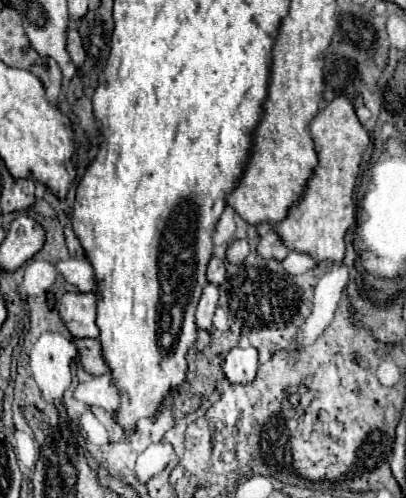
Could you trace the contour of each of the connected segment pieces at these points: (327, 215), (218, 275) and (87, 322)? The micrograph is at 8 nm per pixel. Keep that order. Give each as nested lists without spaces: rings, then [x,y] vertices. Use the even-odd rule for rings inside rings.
[[[346,96],[334,98],[324,110],[320,110],[312,124],[312,138],[318,152],[318,166],[314,176],[308,180],[308,188],[302,194],[302,200],[294,204],[286,218],[278,224],[272,224],[280,240],[296,252],[304,252],[312,256],[316,262],[342,262],[346,252],[346,230],[354,222],[354,184],[358,176],[358,166],[362,154],[368,146],[368,134],[360,126],[360,120],[354,112],[354,106]]]
[[[212,258],[210,264],[208,264],[208,282],[210,284],[216,284],[220,286],[224,282],[224,276],[226,276],[226,268],[224,268],[224,262],[218,260],[218,258]]]
[[[66,292],[58,306],[60,320],[74,338],[98,338],[96,326],[96,294]]]

